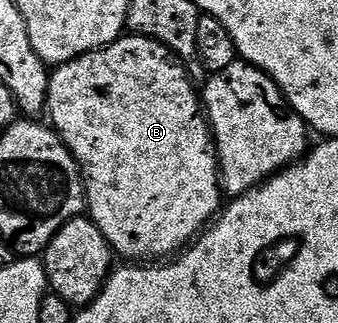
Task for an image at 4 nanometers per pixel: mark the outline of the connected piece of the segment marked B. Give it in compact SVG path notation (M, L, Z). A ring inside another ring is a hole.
M130 33L117 39L115 43L109 43L107 47L101 47L99 51L89 51L79 59L61 64L50 76L50 88L46 98L48 116L50 115L51 119L49 122L53 130L58 132L64 146L74 154L74 160L78 163L78 170L81 171L86 184L88 218L99 227L100 233L110 244L113 254L118 257L123 255L126 258L123 260L126 261L162 261L167 257L177 256L187 244L197 240L203 234L204 228L219 214L223 206L224 192L220 178L220 162L212 128L204 114L204 103L200 98L199 88L198 91L194 88L189 73L181 65L183 66L179 56L175 55L170 48L157 43L149 35Z

